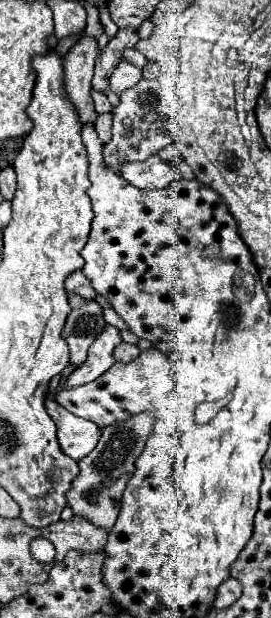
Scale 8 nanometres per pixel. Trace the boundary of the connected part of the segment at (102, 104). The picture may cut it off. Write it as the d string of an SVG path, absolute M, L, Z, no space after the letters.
M92 91L92 99L94 99L96 113L110 113L112 111L112 105L110 105L110 101L108 101L106 95L100 95L98 91Z

